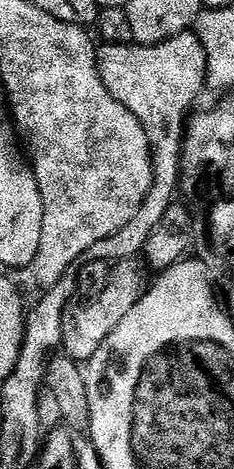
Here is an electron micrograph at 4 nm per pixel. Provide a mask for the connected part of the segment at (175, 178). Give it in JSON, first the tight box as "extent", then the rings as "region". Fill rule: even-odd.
{"extent":[86,32,208,263],"region":[[[194,32],[178,34],[156,46],[103,44],[98,47],[97,57],[101,80],[105,88],[109,88],[109,96],[125,104],[125,108],[137,116],[141,128],[145,128],[153,164],[153,184],[149,188],[149,196],[145,196],[141,212],[137,212],[137,216],[133,216],[133,220],[129,220],[121,232],[113,232],[113,236],[105,236],[105,240],[89,248],[86,256],[88,263],[110,263],[112,260],[120,262],[126,258],[138,259],[153,228],[161,224],[161,216],[165,216],[165,212],[169,212],[171,205],[176,202],[181,190],[183,136],[196,109],[195,101],[207,85],[208,68],[207,53],[198,34]]]}

